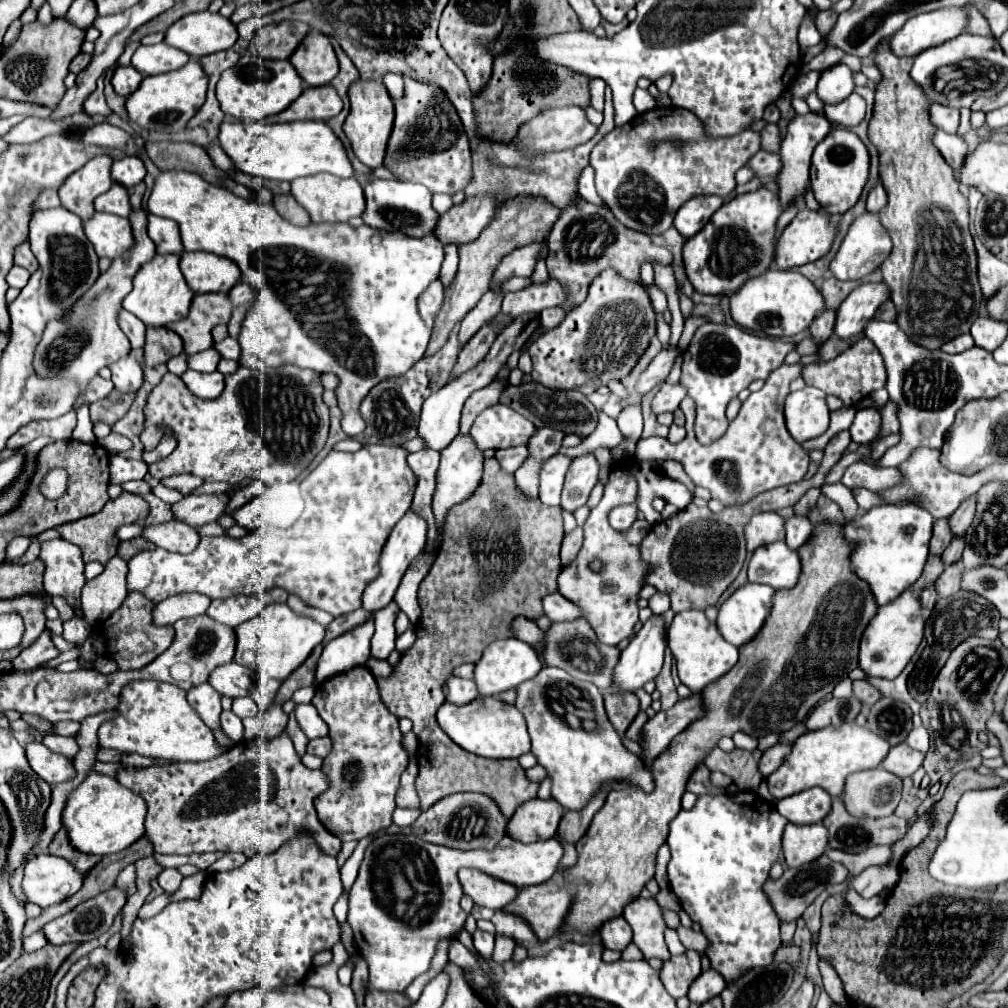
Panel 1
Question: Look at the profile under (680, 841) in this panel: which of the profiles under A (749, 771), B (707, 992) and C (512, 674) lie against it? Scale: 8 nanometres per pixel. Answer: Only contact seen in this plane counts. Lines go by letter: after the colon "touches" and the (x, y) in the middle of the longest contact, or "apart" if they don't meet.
A: touches (748, 790)
B: touches (719, 975)
C: apart

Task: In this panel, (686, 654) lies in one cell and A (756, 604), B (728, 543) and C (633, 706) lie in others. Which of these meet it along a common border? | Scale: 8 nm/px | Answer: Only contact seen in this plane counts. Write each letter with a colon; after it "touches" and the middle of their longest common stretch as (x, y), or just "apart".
A: touches (723, 636)
B: touches (690, 609)
C: apart

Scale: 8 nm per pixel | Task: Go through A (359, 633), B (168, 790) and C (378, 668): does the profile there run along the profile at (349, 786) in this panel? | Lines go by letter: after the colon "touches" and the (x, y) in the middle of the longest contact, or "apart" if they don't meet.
A: touches (339, 673)
B: touches (316, 811)
C: touches (371, 671)

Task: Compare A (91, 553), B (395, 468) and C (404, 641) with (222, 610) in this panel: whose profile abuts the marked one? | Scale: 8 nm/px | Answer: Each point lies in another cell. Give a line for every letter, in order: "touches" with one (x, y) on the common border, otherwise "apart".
A: apart
B: touches (232, 595)
C: apart

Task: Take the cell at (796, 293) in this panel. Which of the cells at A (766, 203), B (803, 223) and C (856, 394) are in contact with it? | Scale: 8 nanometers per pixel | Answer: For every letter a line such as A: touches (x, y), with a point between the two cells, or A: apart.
A: touches (751, 278)
B: touches (785, 268)
C: apart

